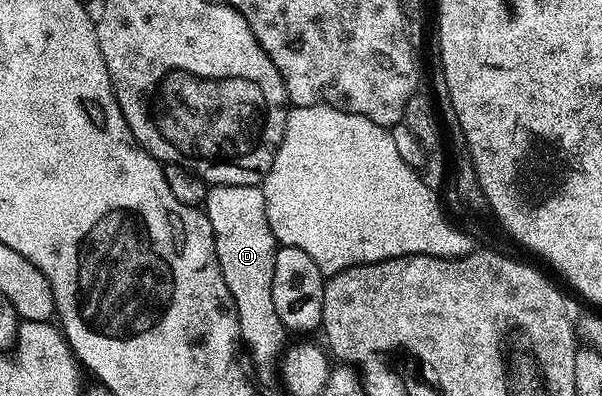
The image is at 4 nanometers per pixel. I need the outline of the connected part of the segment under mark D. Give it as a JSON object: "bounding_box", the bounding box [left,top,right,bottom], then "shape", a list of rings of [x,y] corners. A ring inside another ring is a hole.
{"bounding_box":[205,186,289,371],"shape":[[[212,186],[207,192],[205,210],[209,225],[213,225],[213,241],[217,249],[217,261],[221,265],[221,277],[225,277],[225,285],[229,285],[239,318],[242,346],[245,351],[247,347],[252,361],[261,370],[267,371],[274,363],[276,366],[284,352],[289,331],[283,326],[281,317],[277,317],[277,309],[273,306],[273,261],[277,244],[273,229],[269,229],[262,186]]]}

